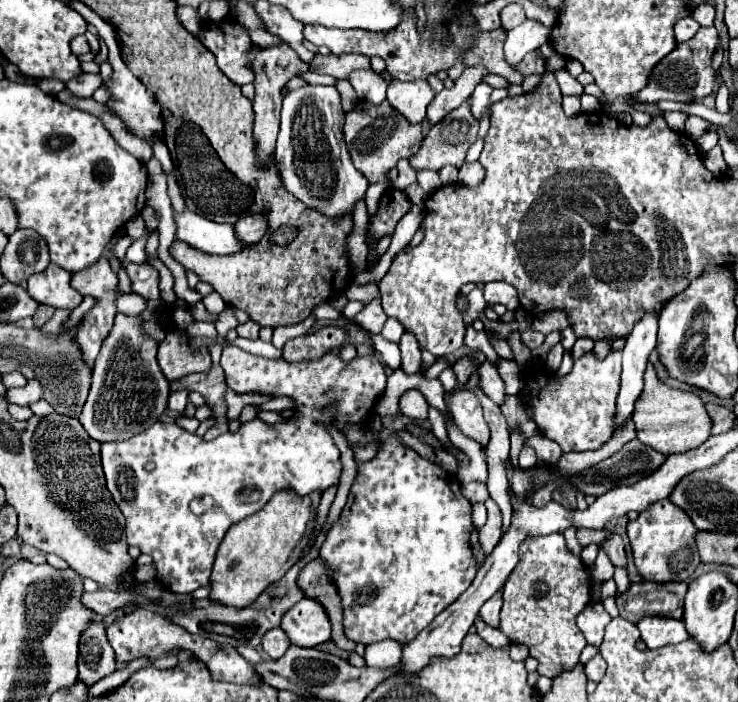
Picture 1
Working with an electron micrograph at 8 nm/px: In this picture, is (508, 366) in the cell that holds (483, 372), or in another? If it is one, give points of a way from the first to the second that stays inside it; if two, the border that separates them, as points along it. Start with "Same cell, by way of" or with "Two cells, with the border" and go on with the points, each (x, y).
Two cells, with the border (497, 367), (498, 373), (500, 374), (502, 381), (504, 381), (505, 383), (506, 393), (509, 396)

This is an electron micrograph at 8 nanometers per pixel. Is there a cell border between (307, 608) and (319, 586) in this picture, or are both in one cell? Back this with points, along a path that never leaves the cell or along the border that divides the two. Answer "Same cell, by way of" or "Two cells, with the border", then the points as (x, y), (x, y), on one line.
Two cells, with the border (304, 597), (315, 599), (324, 607), (325, 614), (328, 615), (331, 623), (331, 639)

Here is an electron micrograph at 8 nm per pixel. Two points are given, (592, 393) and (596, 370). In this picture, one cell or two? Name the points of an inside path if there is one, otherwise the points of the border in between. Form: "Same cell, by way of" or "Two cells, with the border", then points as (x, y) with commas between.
Same cell, by way of (593, 381)

